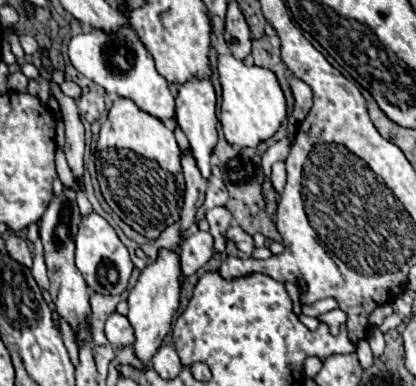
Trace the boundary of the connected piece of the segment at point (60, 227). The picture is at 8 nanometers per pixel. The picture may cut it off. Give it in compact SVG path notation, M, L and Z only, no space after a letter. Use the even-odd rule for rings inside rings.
M64 186L62 194L52 196L52 200L48 202L42 218L40 218L40 238L44 244L44 256L46 256L46 266L48 266L48 278L50 278L50 296L56 304L58 314L72 326L72 330L76 332L76 328L80 328L80 324L88 326L88 286L82 278L82 274L78 272L76 264L74 264L74 238L78 232L78 224L80 224L80 212L78 212L78 204L76 204L76 188L74 186Z

